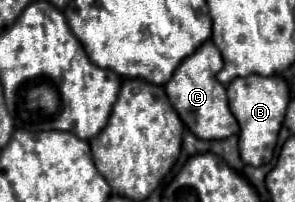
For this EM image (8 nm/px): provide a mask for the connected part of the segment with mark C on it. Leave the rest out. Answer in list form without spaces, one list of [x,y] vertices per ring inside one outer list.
[[[207,40],[179,64],[171,80],[165,84],[165,94],[173,104],[173,108],[177,110],[177,114],[181,116],[181,120],[195,136],[203,140],[221,140],[237,132],[237,120],[233,120],[233,114],[229,112],[225,86],[215,78],[215,74],[221,68],[223,60],[219,50],[211,40]]]

